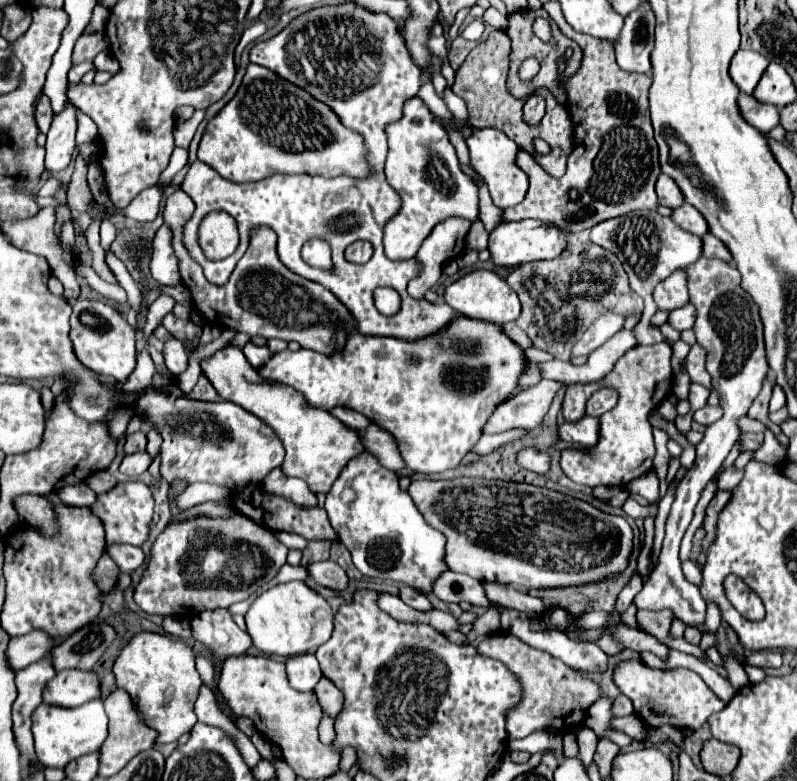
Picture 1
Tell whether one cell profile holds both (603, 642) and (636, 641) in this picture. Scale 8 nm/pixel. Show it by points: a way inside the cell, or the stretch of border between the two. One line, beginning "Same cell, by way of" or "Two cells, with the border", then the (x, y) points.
Two cells, with the border (608, 630), (609, 632), (611, 632), (613, 638), (615, 638), (615, 640), (617, 640), (619, 644), (625, 646), (625, 648)

